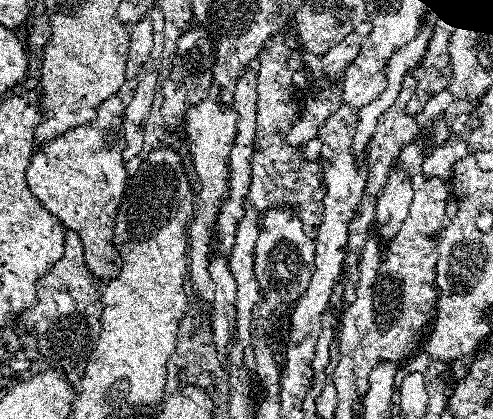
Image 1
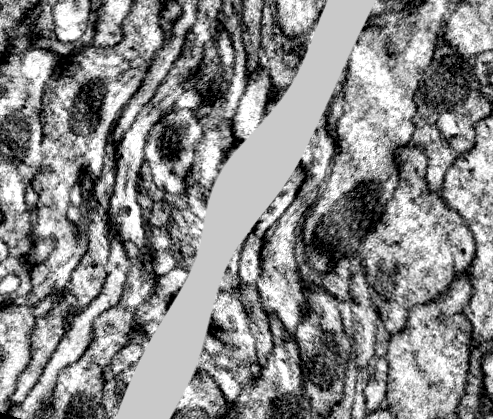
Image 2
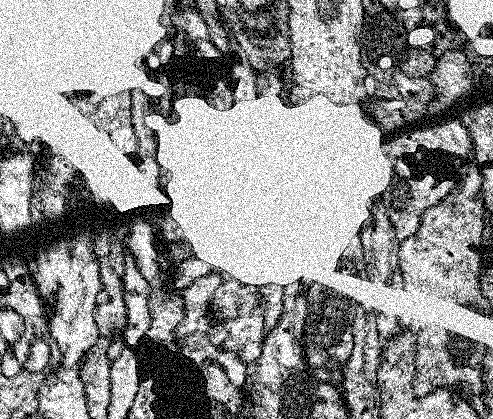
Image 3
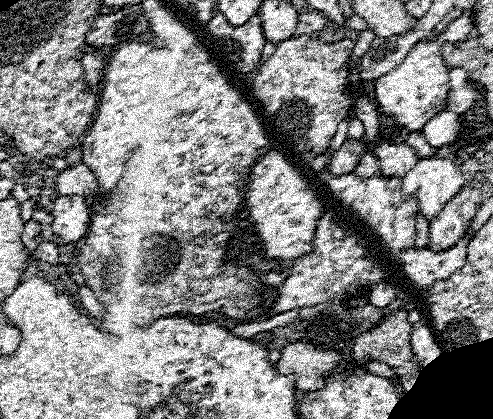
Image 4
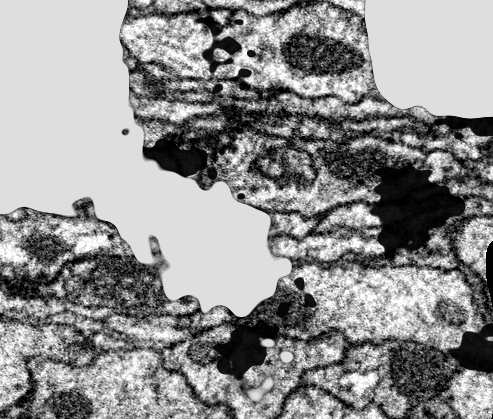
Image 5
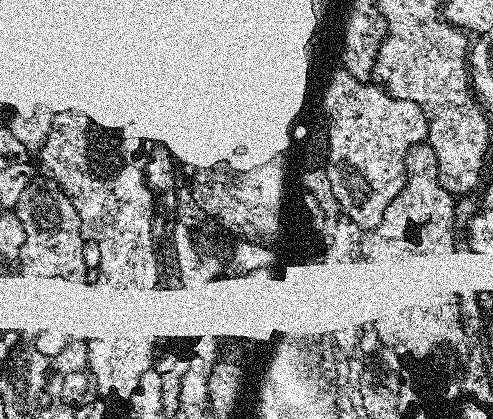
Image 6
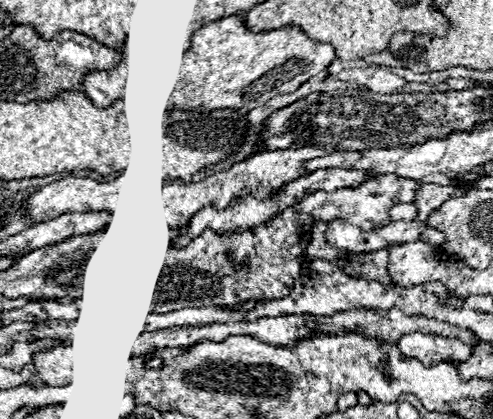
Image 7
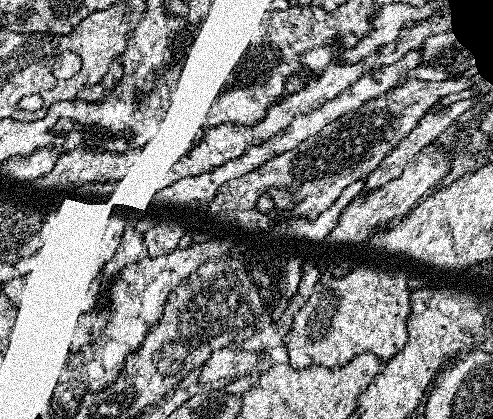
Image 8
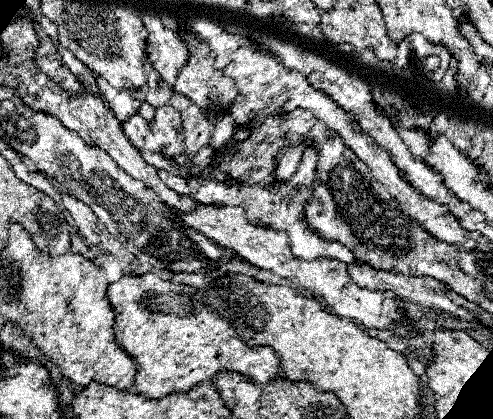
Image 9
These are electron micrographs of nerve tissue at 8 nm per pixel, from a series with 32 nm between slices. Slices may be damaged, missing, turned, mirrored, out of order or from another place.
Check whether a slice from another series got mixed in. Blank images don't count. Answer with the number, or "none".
4

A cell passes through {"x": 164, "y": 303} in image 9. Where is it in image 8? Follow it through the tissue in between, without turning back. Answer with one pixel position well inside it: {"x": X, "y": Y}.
{"x": 367, "y": 309}

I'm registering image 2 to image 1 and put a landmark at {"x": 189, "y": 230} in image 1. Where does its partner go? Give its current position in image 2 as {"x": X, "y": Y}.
{"x": 319, "y": 195}

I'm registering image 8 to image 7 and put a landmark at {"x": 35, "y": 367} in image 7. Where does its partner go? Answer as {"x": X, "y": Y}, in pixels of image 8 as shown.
{"x": 371, "y": 17}

